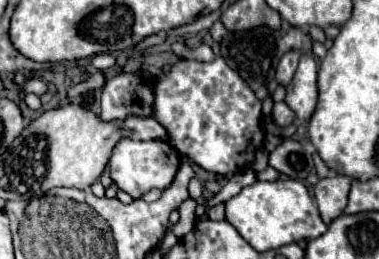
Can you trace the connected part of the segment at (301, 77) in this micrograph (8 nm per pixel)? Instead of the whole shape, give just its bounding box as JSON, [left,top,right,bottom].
[286,54,318,120]

